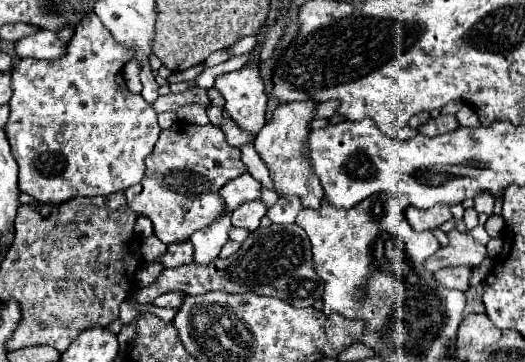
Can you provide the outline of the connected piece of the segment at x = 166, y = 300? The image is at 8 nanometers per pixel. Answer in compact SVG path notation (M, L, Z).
M166 292L166 294L162 294L162 296L158 296L152 304L154 306L166 306L166 308L170 308L170 306L174 306L174 308L178 308L178 306L182 306L182 296L184 294L176 294L176 292Z

